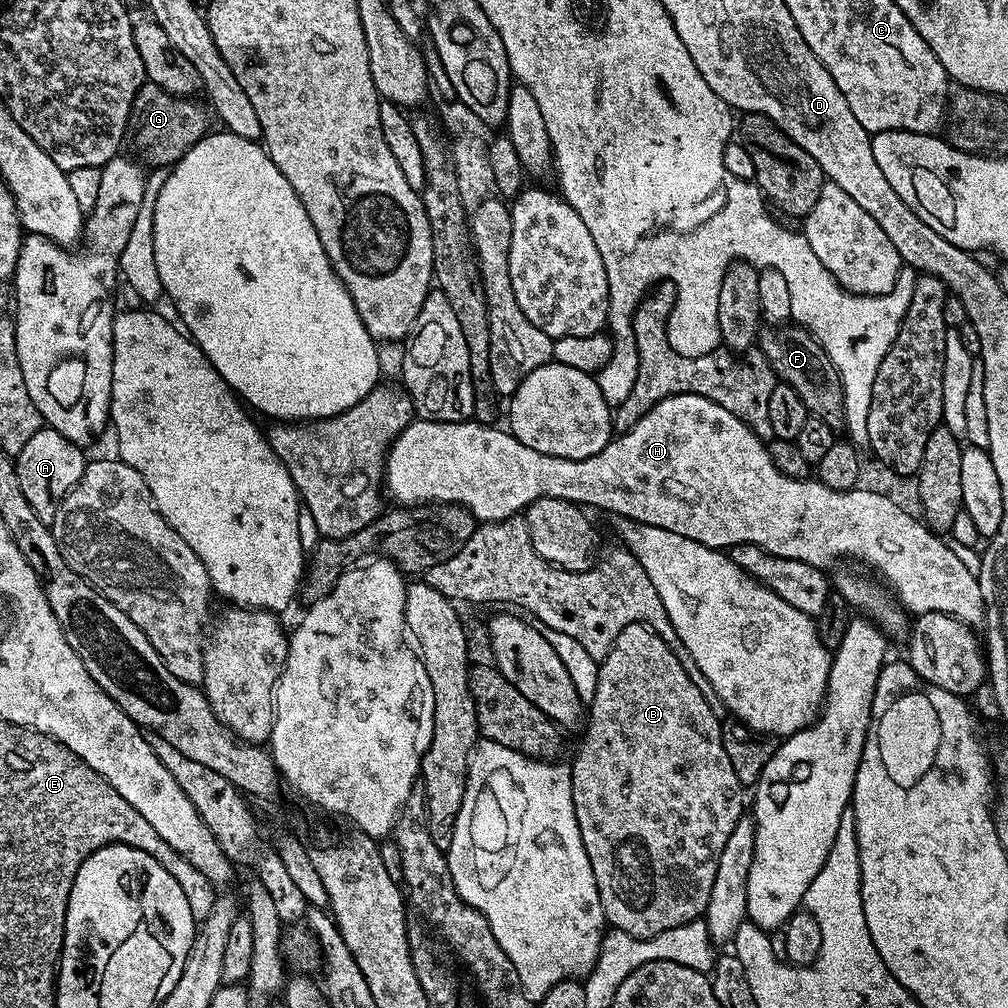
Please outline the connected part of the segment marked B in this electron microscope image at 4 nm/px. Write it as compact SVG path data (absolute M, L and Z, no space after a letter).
M631 624L626 626L626 630L622 630L622 634L618 634L618 638L614 642L614 646L610 650L610 654L606 654L604 660L599 661L598 667L598 686L594 698L590 702L592 713L587 713L586 724L588 720L588 729L584 732L584 741L580 744L580 749L576 752L576 757L570 760L572 770L572 797L574 798L574 814L578 818L578 830L582 834L582 846L586 846L586 854L590 858L590 866L594 870L594 882L598 882L598 894L602 898L602 910L604 911L605 921L615 931L630 934L636 940L649 940L658 934L662 934L666 930L683 929L683 924L688 924L691 920L699 921L703 917L706 906L710 902L710 890L714 890L714 874L718 874L718 858L722 858L722 846L726 846L726 838L730 838L734 826L738 826L740 817L745 815L746 800L744 804L745 785L738 782L738 774L734 774L734 766L730 766L730 758L726 754L726 750L722 746L722 734L720 733L721 717L714 714L714 710L710 710L706 698L702 698L702 690L698 690L698 686L694 686L694 682L690 682L690 674L686 674L686 670L682 666L682 662L678 662L678 658L674 654L674 650L670 650L670 646L666 646L666 642L657 632L653 632L647 624Z

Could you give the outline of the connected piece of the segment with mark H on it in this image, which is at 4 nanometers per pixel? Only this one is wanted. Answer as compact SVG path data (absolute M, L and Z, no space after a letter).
M683 392L682 394L662 398L633 428L621 431L597 456L578 458L577 460L554 458L550 454L538 454L538 450L530 450L530 446L518 442L518 438L514 438L511 431L498 427L491 424L480 424L475 419L454 422L453 424L443 424L437 420L425 420L423 418L413 419L411 424L406 425L400 431L398 438L388 448L388 455L384 462L384 484L386 485L387 495L389 492L396 499L395 503L400 506L458 504L478 522L505 520L523 513L524 509L529 508L535 500L558 498L559 500L569 500L572 504L587 506L589 509L601 508L604 512L609 511L608 513L611 513L612 516L628 516L631 520L646 522L650 526L662 526L662 530L670 530L673 534L682 534L682 538L694 538L694 542L698 542L702 546L731 550L735 544L753 544L770 554L778 554L778 558L794 558L798 562L806 562L810 566L821 570L828 570L828 567L839 556L853 556L854 559L869 564L877 572L875 575L887 585L891 595L895 597L905 612L916 616L937 612L938 614L953 616L954 619L969 626L984 624L984 599L980 589L979 575L973 569L971 572L968 569L967 562L959 556L961 553L955 547L950 546L947 539L941 538L933 532L919 515L911 516L898 501L891 500L890 497L883 496L880 492L871 492L870 489L864 488L865 486L857 486L843 492L842 490L834 490L815 478L799 480L782 474L782 470L778 470L778 466L774 466L774 462L770 458L767 443L760 440L758 434L754 434L754 430L750 426L746 426L746 422L742 422L742 418L730 414L730 410L726 406L718 406L718 402L714 402L710 398L699 396L693 392Z

